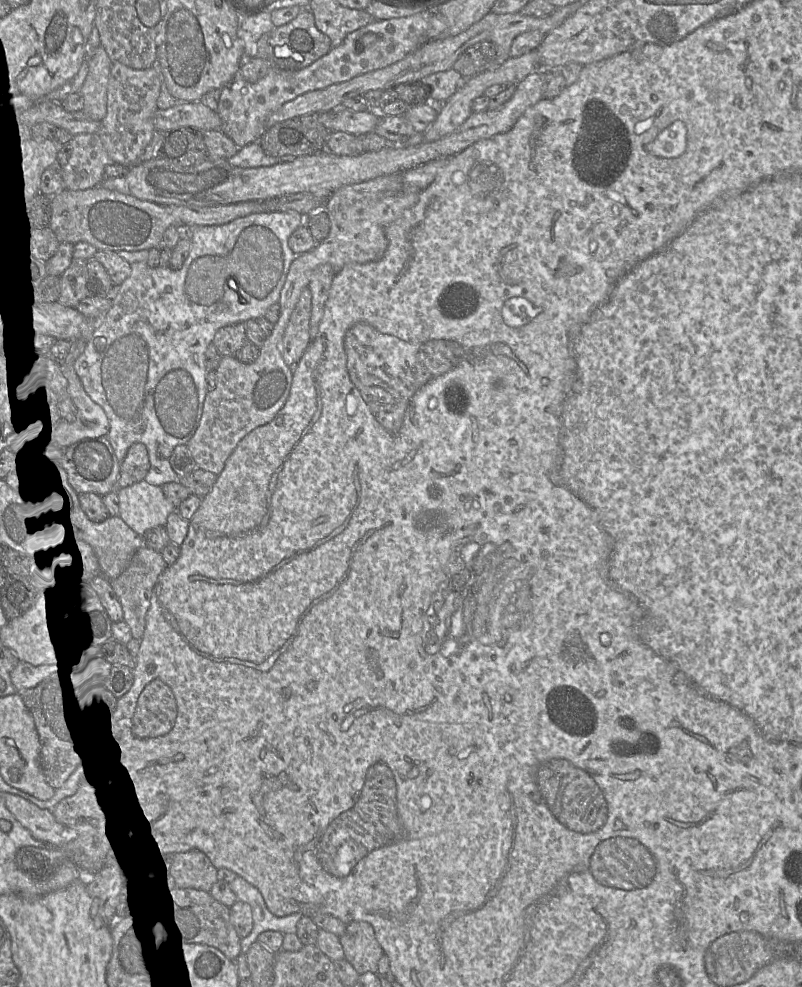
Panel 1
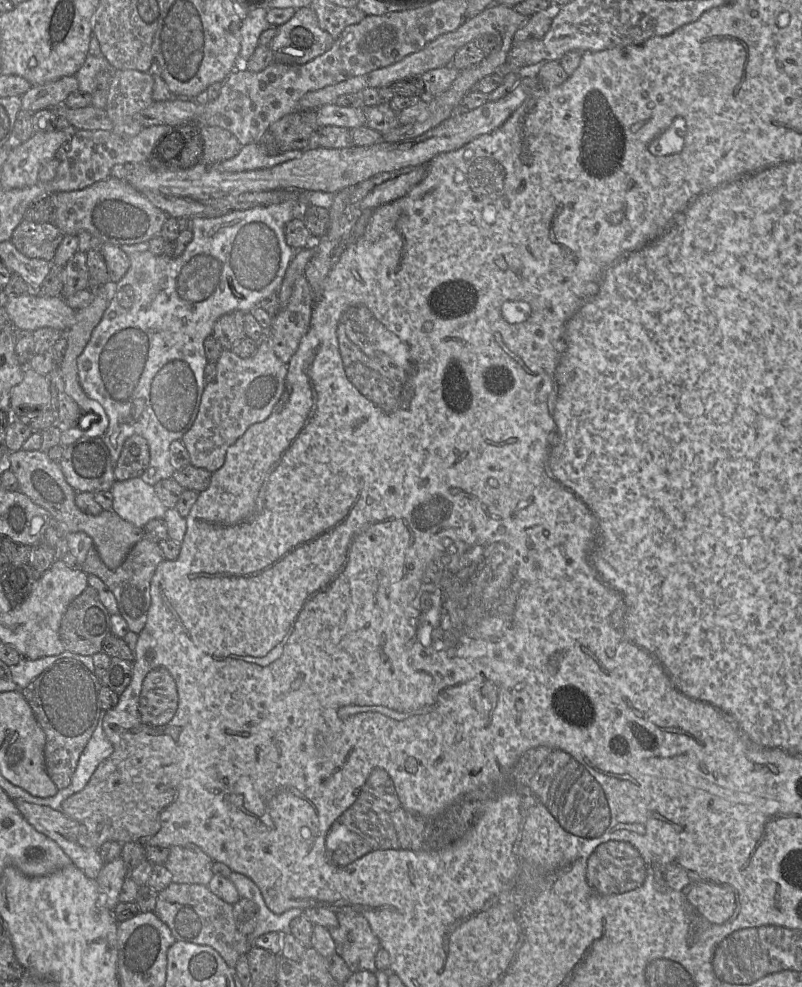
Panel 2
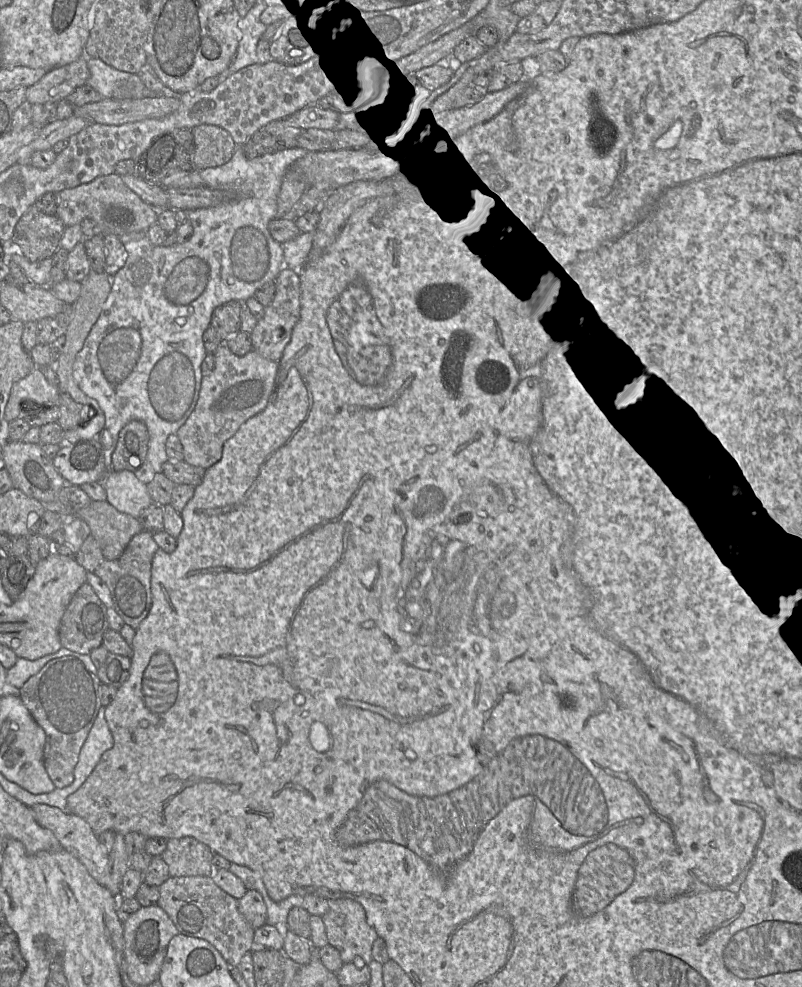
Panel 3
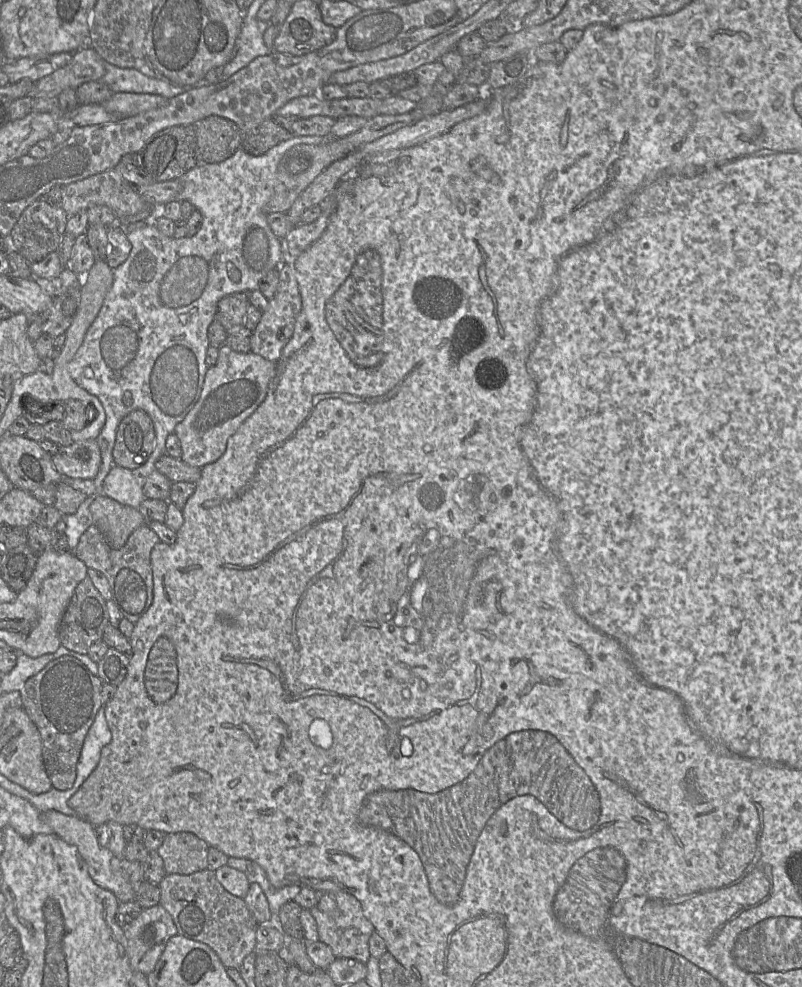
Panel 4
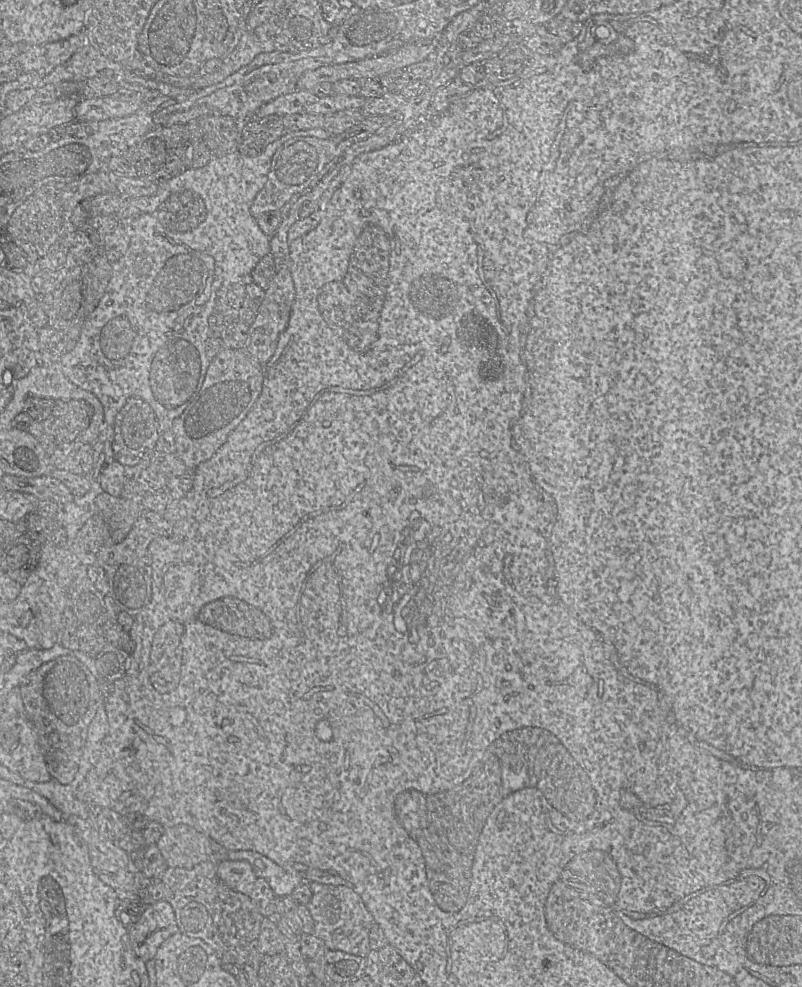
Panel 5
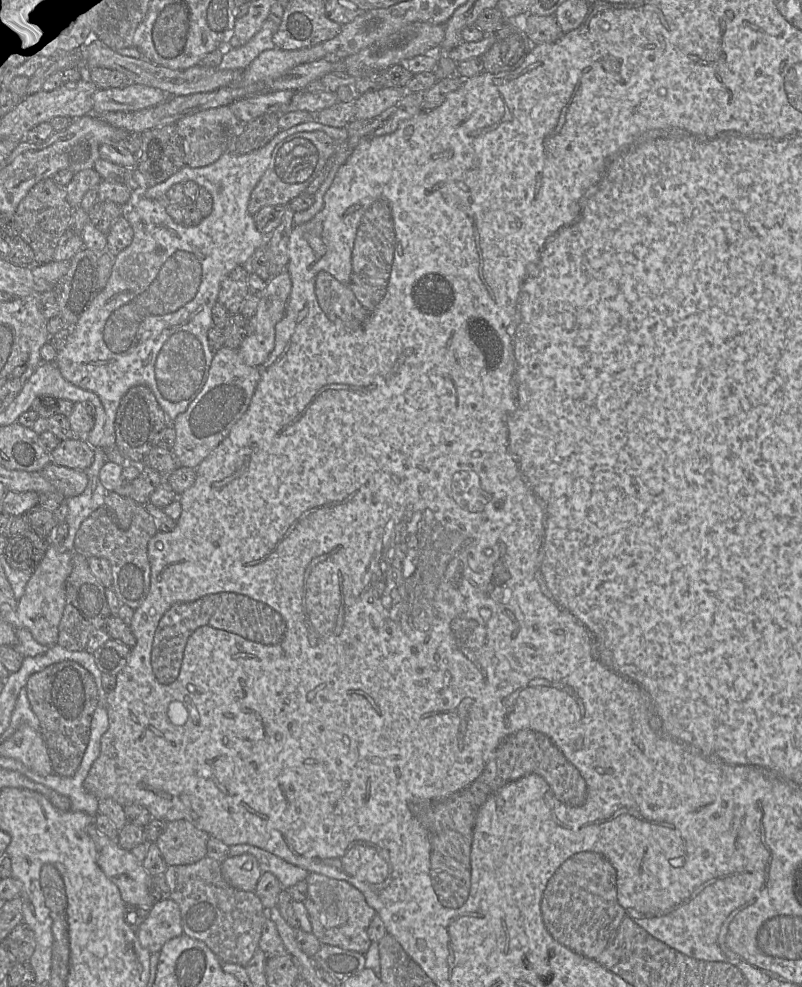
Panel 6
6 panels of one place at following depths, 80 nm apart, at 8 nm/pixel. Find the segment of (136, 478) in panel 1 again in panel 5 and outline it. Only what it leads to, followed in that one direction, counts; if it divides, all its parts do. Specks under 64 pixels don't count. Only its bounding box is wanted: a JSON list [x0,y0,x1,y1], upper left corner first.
[113,397,160,466]

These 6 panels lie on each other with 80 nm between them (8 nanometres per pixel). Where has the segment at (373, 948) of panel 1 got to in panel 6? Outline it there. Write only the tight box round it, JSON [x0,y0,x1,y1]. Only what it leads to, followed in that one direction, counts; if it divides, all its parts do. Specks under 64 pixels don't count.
[303,873,376,955]

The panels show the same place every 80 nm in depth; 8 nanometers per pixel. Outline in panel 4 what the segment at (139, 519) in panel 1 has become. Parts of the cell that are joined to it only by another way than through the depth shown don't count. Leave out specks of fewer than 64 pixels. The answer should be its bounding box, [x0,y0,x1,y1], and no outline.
[103,465,146,509]

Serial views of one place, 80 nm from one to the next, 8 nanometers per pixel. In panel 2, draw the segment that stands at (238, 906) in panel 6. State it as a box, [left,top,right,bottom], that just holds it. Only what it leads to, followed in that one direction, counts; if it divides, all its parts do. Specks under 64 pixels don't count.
[154,882,251,968]

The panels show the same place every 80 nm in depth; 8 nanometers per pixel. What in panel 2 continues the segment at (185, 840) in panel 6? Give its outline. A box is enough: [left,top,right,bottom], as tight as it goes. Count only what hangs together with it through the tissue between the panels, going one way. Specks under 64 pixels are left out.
[164,844,213,886]

